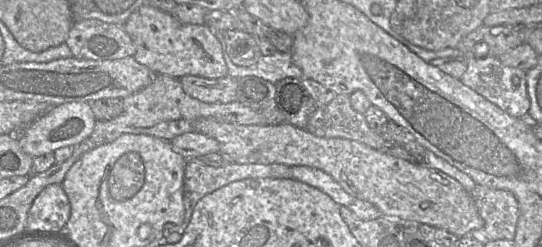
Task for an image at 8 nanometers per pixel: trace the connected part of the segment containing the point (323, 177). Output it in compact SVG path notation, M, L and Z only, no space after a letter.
M309 166L291 167L291 178L326 193L340 206L349 206L355 199L326 172Z

